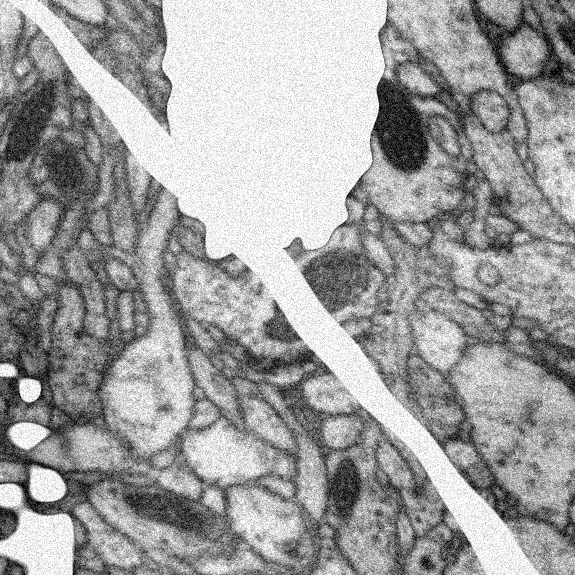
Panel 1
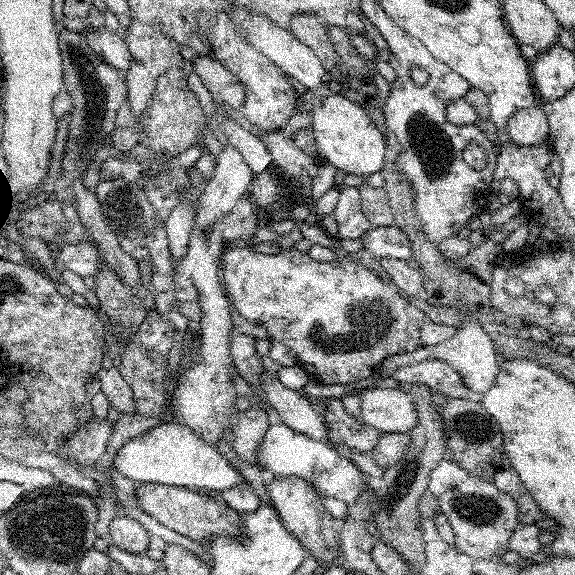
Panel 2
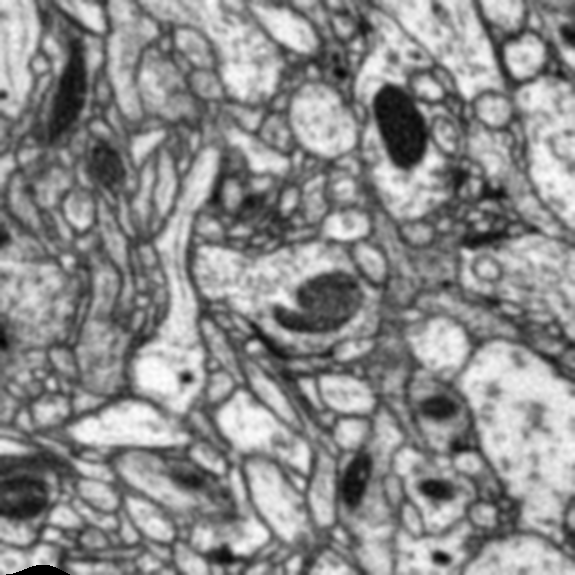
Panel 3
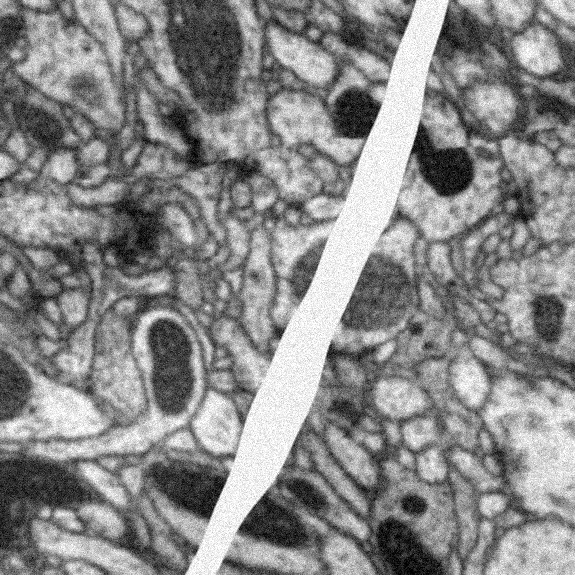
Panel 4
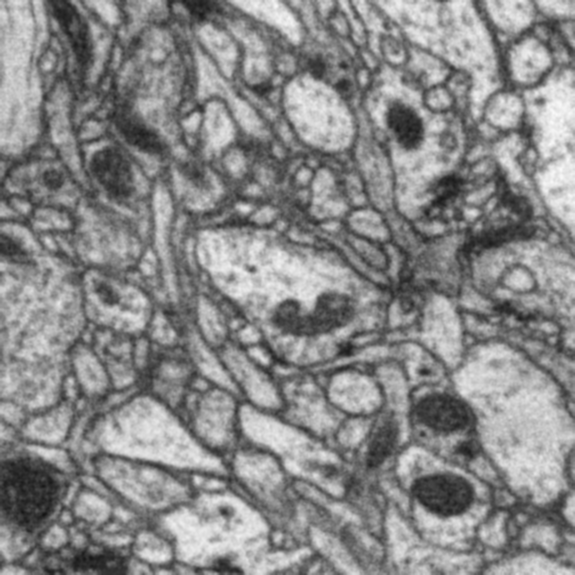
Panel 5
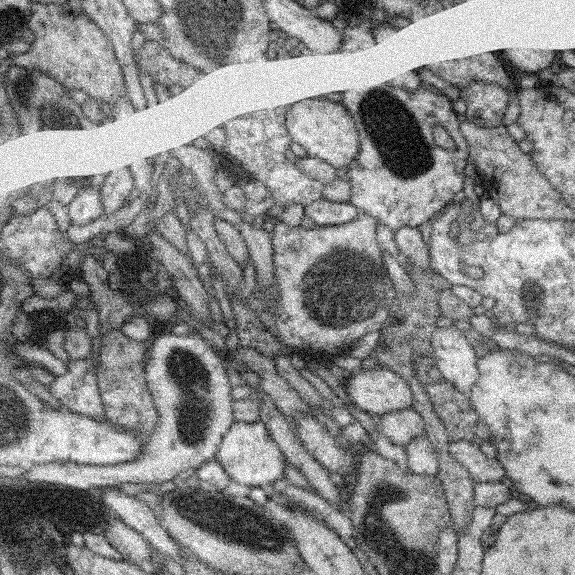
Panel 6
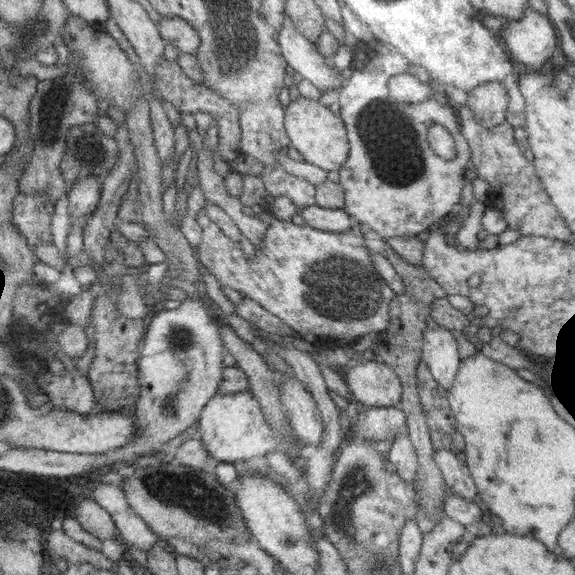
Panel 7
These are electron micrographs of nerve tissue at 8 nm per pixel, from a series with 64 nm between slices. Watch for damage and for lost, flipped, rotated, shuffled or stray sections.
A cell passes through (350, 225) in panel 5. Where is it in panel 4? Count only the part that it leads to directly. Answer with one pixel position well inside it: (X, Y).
(321, 208)

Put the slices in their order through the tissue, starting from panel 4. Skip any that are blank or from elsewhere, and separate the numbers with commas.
4, 6, 7, 1, 3, 2, 5

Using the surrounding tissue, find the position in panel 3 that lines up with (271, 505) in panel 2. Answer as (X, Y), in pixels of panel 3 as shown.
(240, 475)

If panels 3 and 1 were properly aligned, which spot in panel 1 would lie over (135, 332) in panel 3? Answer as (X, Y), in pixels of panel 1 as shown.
(111, 351)

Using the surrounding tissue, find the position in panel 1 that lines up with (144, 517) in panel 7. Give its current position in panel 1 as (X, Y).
(123, 531)

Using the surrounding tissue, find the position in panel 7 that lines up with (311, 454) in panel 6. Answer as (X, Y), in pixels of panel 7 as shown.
(296, 433)

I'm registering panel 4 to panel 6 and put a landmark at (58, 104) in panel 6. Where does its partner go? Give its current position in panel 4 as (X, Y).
(46, 114)

